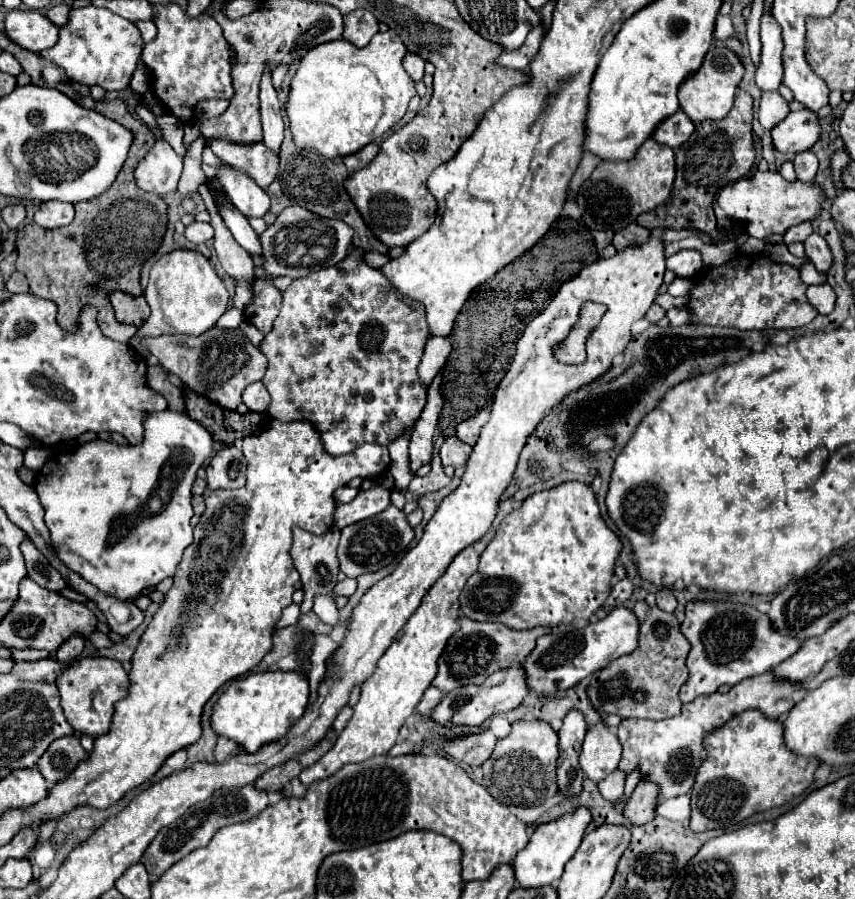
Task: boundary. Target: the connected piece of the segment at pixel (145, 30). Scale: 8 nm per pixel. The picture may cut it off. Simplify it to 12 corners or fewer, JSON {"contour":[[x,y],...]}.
{"contour":[[151,19],[137,21],[145,43],[155,39],[155,23]]}

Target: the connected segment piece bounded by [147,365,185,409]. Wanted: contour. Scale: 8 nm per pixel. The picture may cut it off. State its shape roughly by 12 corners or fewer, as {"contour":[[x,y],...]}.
{"contour":[[161,365],[147,369],[147,383],[167,399],[183,409],[181,391],[169,381]]}

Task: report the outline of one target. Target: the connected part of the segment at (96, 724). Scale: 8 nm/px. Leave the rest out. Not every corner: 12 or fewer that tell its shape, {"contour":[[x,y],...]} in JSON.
{"contour":[[105,657],[65,665],[57,689],[71,727],[109,731],[127,673]]}

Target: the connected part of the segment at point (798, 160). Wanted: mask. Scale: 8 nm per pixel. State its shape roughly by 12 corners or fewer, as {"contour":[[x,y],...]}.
{"contour":[[813,151],[795,155],[797,179],[813,181],[819,159]]}

